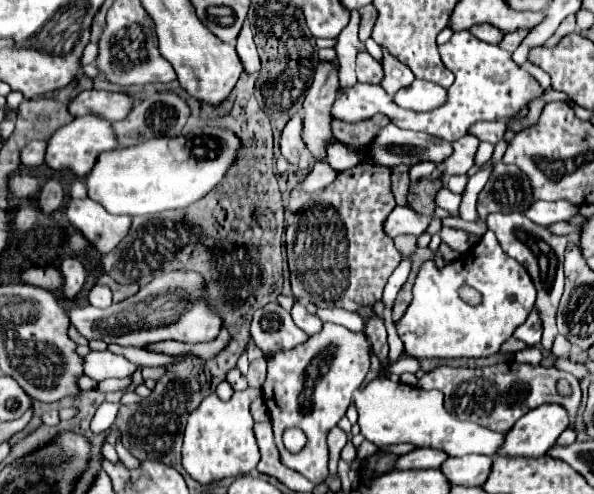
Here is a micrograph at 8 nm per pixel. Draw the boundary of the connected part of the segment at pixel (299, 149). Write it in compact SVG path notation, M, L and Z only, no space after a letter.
M294 116L284 127L279 146L281 155L290 160L290 164L298 164L300 154L306 150L306 145L302 139L303 122L300 116Z

